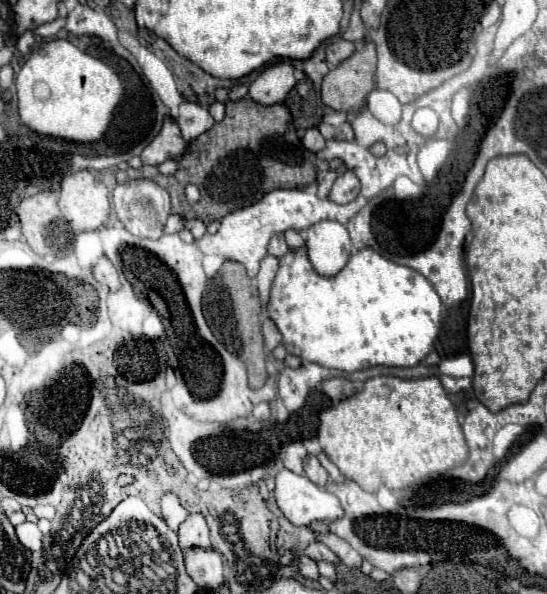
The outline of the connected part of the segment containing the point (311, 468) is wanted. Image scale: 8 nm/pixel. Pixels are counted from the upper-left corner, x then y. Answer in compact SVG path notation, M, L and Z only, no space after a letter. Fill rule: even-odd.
M307 455L303 459L303 469L305 469L305 475L319 487L325 487L327 481L329 481L329 473L321 467L321 463L317 461L315 455Z

